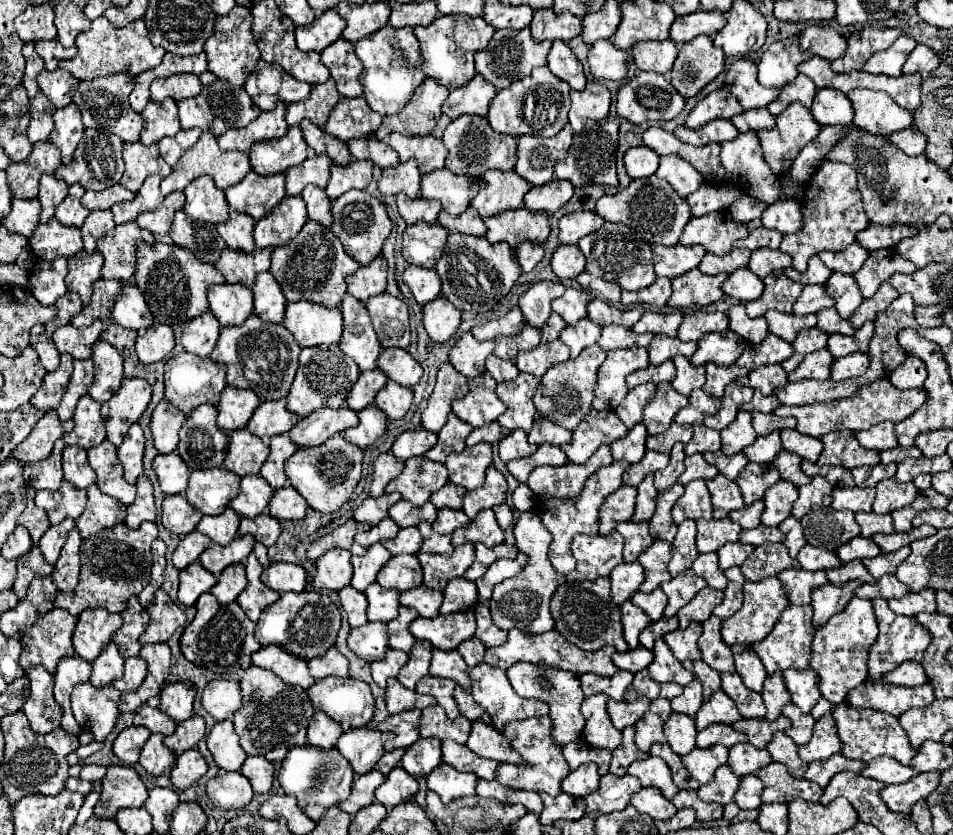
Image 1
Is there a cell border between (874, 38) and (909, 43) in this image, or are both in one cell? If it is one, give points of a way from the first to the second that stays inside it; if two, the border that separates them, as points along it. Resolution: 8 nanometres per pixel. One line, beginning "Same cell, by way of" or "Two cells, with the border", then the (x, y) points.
Two cells, with the border (862, 70), (862, 67), (865, 67), (865, 64), (872, 58), (872, 55), (889, 49), (896, 42), (896, 39), (905, 32)

